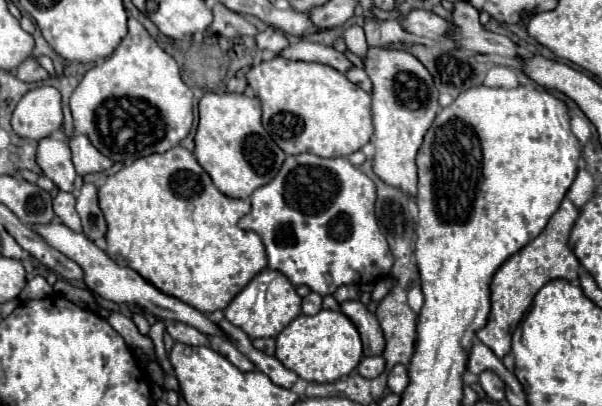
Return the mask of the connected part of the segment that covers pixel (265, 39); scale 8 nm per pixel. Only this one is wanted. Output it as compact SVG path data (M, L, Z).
M271 26L267 30L263 30L263 32L259 32L255 36L255 40L257 40L257 44L259 44L261 50L271 50L273 54L279 54L287 46L285 32L277 30L277 28L271 28Z

